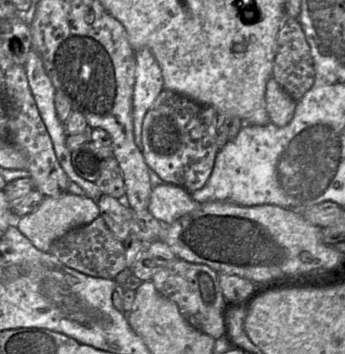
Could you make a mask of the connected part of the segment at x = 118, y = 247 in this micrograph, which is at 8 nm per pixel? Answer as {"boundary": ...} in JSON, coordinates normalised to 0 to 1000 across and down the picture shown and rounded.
{"boundary":[[[293,610],[197,653],[148,692],[142,712],[188,751],[267,782],[330,788],[368,757],[359,689],[333,669]]]}

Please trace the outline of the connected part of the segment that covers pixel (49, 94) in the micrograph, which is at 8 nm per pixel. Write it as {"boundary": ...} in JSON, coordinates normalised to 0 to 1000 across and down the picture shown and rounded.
{"boundary":[[[90,141],[70,184],[87,257],[101,282],[116,331],[148,390],[165,452],[197,503],[235,528],[275,571],[299,548],[275,514],[232,500],[212,475],[206,429],[191,412],[191,367],[165,331],[157,271],[162,251],[130,203],[119,161]]]}

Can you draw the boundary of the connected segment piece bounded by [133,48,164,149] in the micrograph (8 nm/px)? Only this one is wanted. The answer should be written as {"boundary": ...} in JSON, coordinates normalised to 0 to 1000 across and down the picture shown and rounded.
{"boundary":[[[414,136],[391,150],[394,223],[386,260],[388,395],[412,418],[412,347],[420,322],[475,251],[467,192],[441,147]]]}

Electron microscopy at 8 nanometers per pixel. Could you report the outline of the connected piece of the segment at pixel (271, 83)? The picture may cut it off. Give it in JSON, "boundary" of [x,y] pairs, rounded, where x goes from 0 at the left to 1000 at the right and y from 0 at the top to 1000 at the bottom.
{"boundary":[[[791,220],[774,232],[768,288],[786,350],[823,359],[846,339],[858,285]]]}

